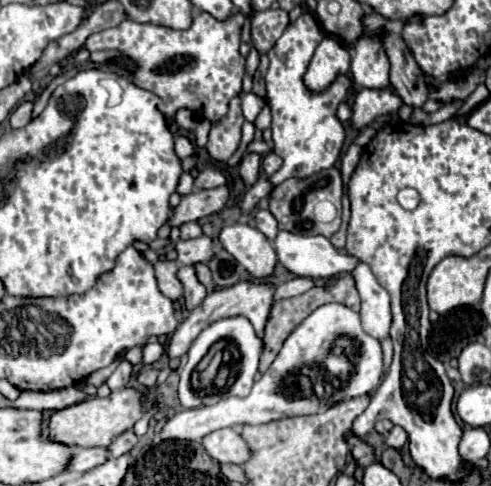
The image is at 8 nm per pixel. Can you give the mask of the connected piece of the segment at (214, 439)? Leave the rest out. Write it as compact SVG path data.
M222 428L212 434L208 434L202 440L208 454L218 460L220 464L246 464L252 458L252 452L248 452L248 444L244 444L244 438L234 428Z

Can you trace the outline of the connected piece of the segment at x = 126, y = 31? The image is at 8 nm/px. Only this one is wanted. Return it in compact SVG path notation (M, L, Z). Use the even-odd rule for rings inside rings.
M198 12L192 18L192 26L188 30L172 30L156 24L136 24L132 20L126 20L116 28L92 34L86 40L84 48L88 48L90 52L112 48L132 58L138 66L132 72L132 82L140 88L150 90L162 100L158 108L166 118L174 118L176 110L180 108L190 108L198 118L208 118L212 124L216 122L210 130L206 148L214 160L228 162L232 158L232 152L236 152L240 146L244 124L238 96L242 92L246 62L238 52L242 24L244 16L240 12L228 16L226 20L216 20L214 16L208 16L208 12Z

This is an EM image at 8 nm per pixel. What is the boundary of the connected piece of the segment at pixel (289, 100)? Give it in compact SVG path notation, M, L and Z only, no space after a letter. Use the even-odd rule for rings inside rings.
M306 10L296 22L288 24L284 34L268 52L270 66L264 76L268 90L266 104L272 112L274 152L284 160L280 170L270 176L272 184L280 184L288 178L308 178L320 170L332 168L340 158L346 130L338 120L336 110L338 104L346 100L352 80L348 76L338 76L324 92L308 92L308 88L304 88L304 68L308 68L308 60L312 60L312 52L322 38L324 30L320 22L310 10Z

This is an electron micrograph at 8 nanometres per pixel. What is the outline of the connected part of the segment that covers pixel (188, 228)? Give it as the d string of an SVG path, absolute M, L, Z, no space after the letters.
M188 222L184 226L180 226L180 238L182 240L190 240L190 238L200 238L202 236L202 228L198 222Z

